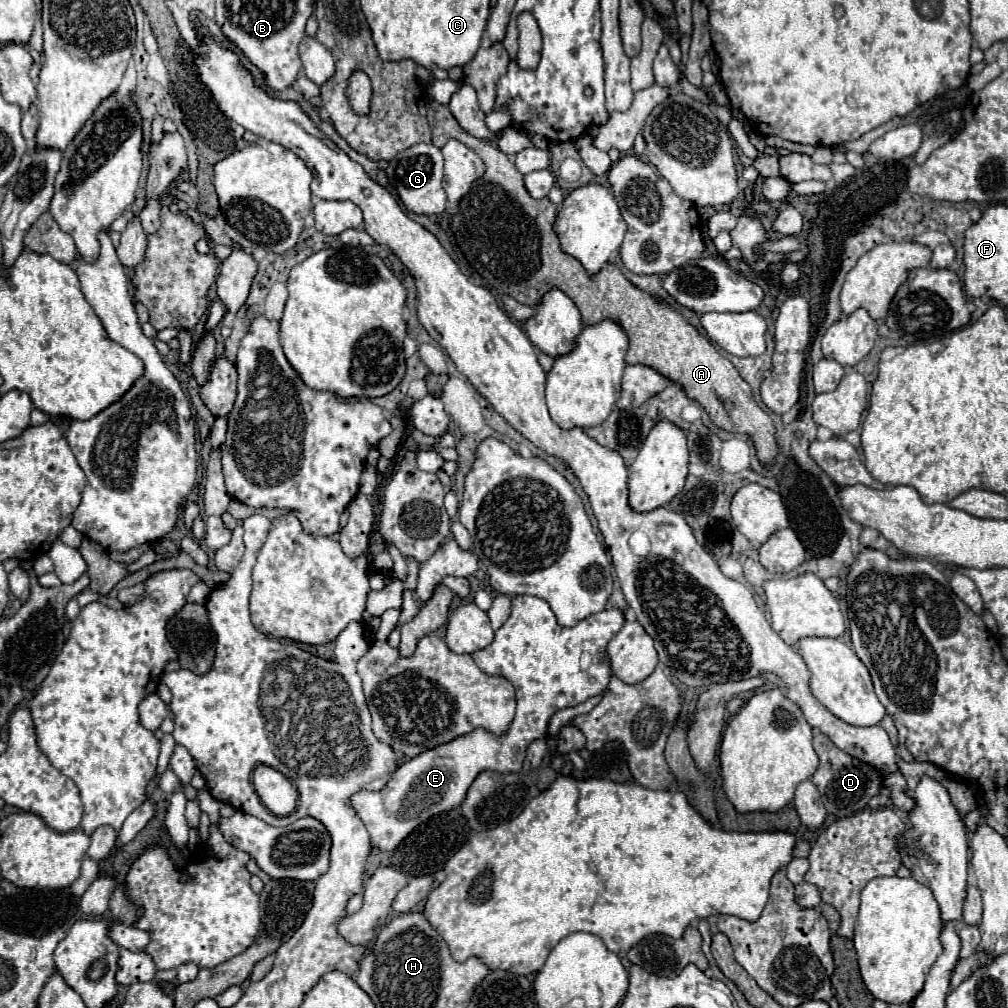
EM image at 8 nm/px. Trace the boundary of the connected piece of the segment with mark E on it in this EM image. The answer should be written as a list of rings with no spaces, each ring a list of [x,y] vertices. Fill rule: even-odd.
[[[531,595],[513,597],[513,611],[495,631],[495,641],[489,647],[471,653],[481,671],[505,677],[515,687],[517,713],[513,723],[501,737],[487,729],[473,729],[473,733],[465,733],[465,737],[455,737],[445,745],[427,749],[425,753],[407,759],[393,773],[385,789],[363,789],[353,793],[347,803],[365,823],[373,847],[393,851],[415,827],[429,821],[433,815],[459,807],[479,773],[517,773],[523,765],[529,743],[535,739],[547,741],[547,723],[555,711],[575,707],[605,691],[611,679],[605,647],[623,623],[623,613],[615,607],[607,607],[605,611],[579,621],[575,627],[565,629],[555,621],[545,599]],[[581,655],[589,659],[587,667],[581,667]]]

